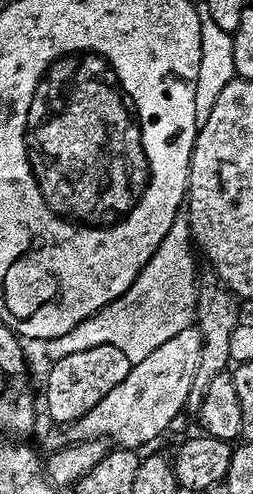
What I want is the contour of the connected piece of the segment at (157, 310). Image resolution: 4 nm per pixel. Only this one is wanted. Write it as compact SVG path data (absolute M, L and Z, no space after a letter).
M178 214L171 222L171 230L167 230L163 242L159 242L155 254L151 254L148 262L141 267L141 272L135 278L135 282L131 282L131 286L118 300L111 301L105 308L99 309L94 316L89 316L83 322L79 322L75 330L59 338L44 341L46 361L62 360L67 358L67 354L79 354L79 350L91 350L91 346L115 346L115 350L123 350L123 354L127 354L130 365L135 365L143 358L147 358L147 354L163 346L163 342L168 342L170 338L175 338L175 334L190 328L197 314L197 289L199 287L198 281L193 281L194 244L193 232L189 229L188 215Z

